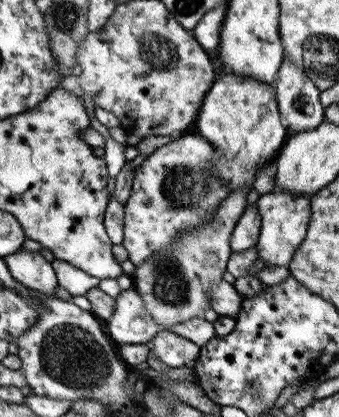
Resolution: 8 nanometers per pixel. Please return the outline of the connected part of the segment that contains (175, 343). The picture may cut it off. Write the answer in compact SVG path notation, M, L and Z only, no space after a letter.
M161 329L147 345L150 352L168 367L193 368L200 351L200 346L193 341L164 329Z

